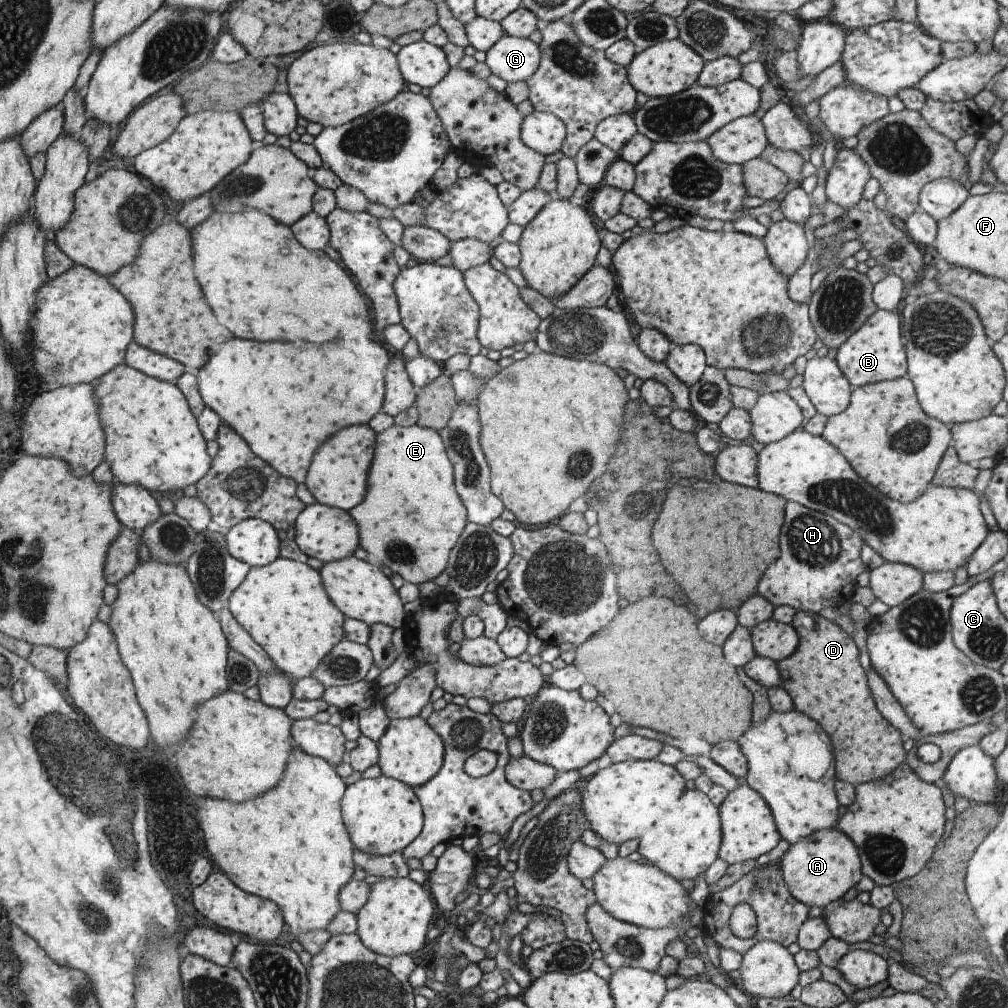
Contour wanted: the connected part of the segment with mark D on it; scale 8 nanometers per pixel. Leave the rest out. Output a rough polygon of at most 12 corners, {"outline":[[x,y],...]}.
{"outline":[[796,611],[777,662],[795,709],[831,738],[857,786],[907,759],[877,709],[859,650],[835,622]]}

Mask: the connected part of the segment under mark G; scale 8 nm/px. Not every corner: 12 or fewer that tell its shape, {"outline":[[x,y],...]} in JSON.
{"outline":[[505,34],[486,51],[492,75],[513,83],[532,76],[539,44]]}

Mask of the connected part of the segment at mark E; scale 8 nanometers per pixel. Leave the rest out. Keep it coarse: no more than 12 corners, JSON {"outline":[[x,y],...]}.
{"outline":[[439,431],[378,433],[359,545],[406,583],[469,520]]}

